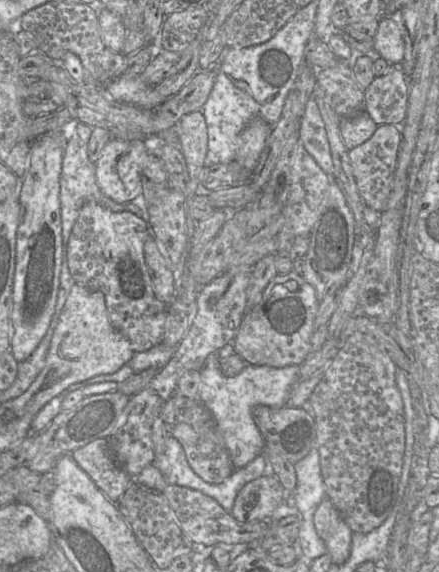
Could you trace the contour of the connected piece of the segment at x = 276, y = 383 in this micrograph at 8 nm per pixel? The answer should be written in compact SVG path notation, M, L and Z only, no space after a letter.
M211 353L207 357L201 370L199 399L216 418L235 470L254 460L265 447L265 441L253 420L252 409L257 405L273 409L284 407L292 386L299 378L298 365L275 368L251 364L246 364L238 375L225 377L220 369L218 354Z

